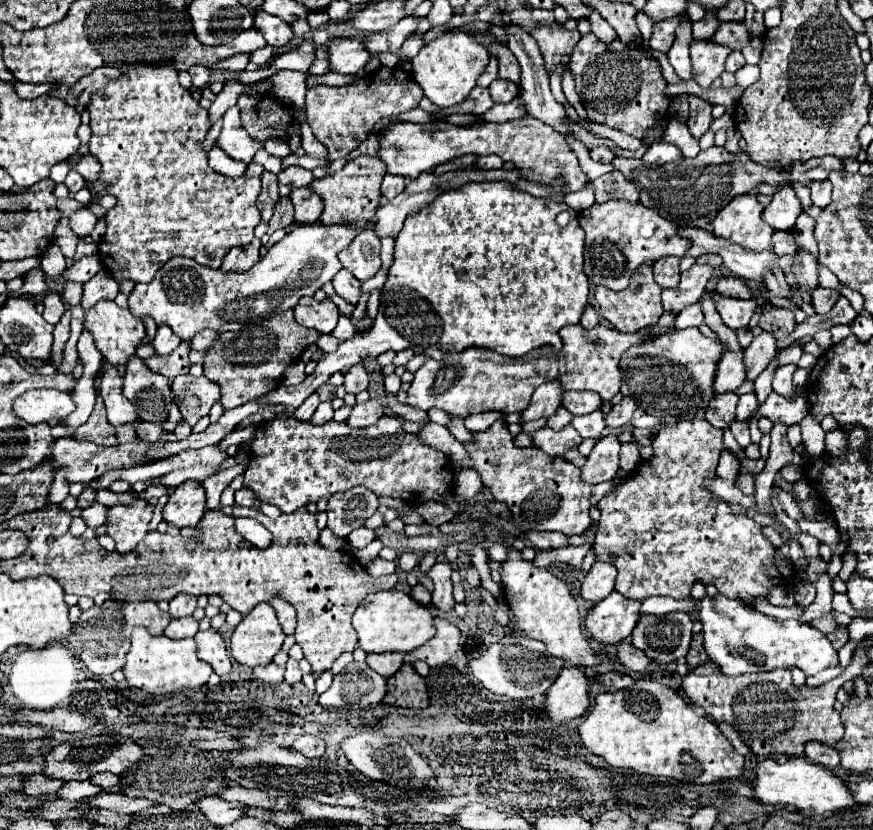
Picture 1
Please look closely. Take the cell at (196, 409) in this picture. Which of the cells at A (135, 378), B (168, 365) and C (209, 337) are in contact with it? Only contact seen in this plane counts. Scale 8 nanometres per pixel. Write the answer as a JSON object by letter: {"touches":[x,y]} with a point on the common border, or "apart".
{"A":{"touches":[171,390]},"B":{"touches":[179,375]},"C":"apart"}

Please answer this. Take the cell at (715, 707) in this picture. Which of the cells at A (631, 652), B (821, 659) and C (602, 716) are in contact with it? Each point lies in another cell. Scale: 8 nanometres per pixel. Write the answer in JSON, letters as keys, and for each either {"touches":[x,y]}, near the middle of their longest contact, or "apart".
{"A":"apart","B":{"touches":[743,673]},"C":{"touches":[689,701]}}

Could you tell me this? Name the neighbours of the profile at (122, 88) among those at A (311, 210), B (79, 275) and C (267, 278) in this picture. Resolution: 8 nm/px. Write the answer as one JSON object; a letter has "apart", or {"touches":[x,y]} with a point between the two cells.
{"A":"apart","B":{"touches":[100,259]},"C":{"touches":[183,256]}}

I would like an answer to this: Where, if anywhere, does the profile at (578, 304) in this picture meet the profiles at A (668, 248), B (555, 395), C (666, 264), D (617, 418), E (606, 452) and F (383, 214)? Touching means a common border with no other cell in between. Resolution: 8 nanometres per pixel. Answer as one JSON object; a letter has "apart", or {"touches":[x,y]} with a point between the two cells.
{"A":{"touches":[583,247]},"B":"apart","C":"apart","D":"apart","E":"apart","F":{"touches":[449,189]}}

